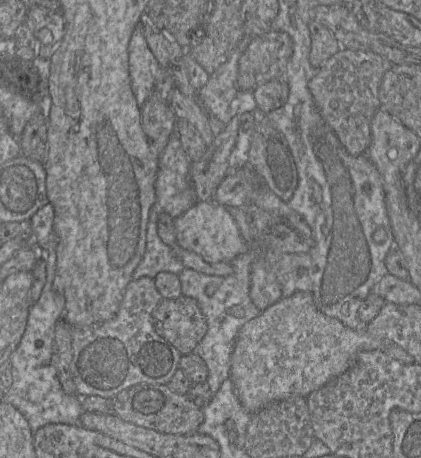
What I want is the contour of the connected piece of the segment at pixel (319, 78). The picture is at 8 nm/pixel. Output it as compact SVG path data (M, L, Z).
M341 48L317 69L308 82L308 89L321 116L335 132L347 152L353 156L365 154L370 145L371 121L380 108L379 87L384 74L392 65L388 59L371 51Z

